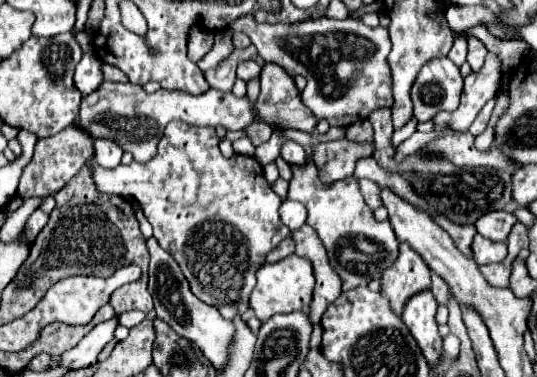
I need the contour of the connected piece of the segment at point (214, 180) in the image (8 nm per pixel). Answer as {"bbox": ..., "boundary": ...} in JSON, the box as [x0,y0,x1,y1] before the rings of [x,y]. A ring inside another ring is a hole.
{"bbox":[94,120,290,320],"boundary":[[[180,120],[172,122],[166,126],[158,144],[158,154],[150,162],[132,162],[130,166],[120,164],[114,170],[104,170],[94,164],[94,180],[100,192],[116,196],[128,194],[140,204],[144,216],[154,228],[154,238],[178,262],[194,296],[218,308],[218,312],[228,320],[242,316],[248,310],[248,296],[256,284],[256,270],[266,262],[266,254],[290,234],[288,226],[282,224],[278,216],[282,200],[266,182],[260,162],[242,154],[224,158],[214,128],[194,128]]]}

